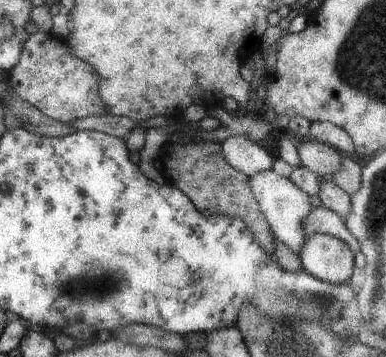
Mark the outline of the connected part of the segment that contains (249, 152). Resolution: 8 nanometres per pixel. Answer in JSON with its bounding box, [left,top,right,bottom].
[221,135,276,177]

